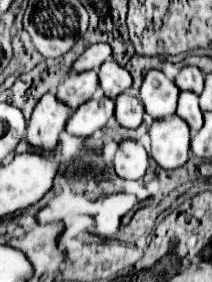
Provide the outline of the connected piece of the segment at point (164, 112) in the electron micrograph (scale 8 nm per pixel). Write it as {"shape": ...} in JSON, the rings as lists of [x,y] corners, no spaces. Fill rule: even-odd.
{"shape":[[[148,71],[144,77],[144,83],[140,87],[140,101],[148,115],[154,119],[170,117],[176,113],[176,101],[178,101],[180,89],[174,81],[170,81],[162,71]]]}

